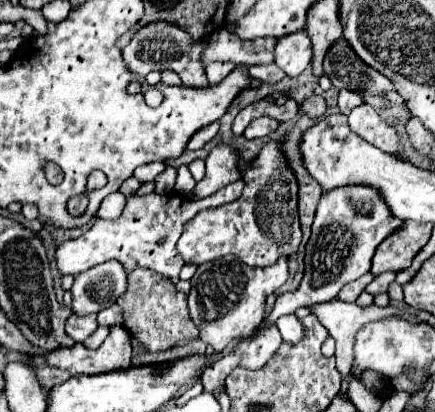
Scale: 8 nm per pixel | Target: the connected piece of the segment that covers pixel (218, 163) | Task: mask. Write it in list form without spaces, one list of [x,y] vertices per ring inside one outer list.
[[[229,145],[215,147],[205,161],[207,163],[207,175],[203,181],[199,181],[195,185],[195,189],[191,191],[191,197],[201,199],[207,195],[213,195],[221,187],[241,179],[241,173],[237,169],[237,161],[239,161],[239,155],[235,153],[233,147],[229,147]]]

